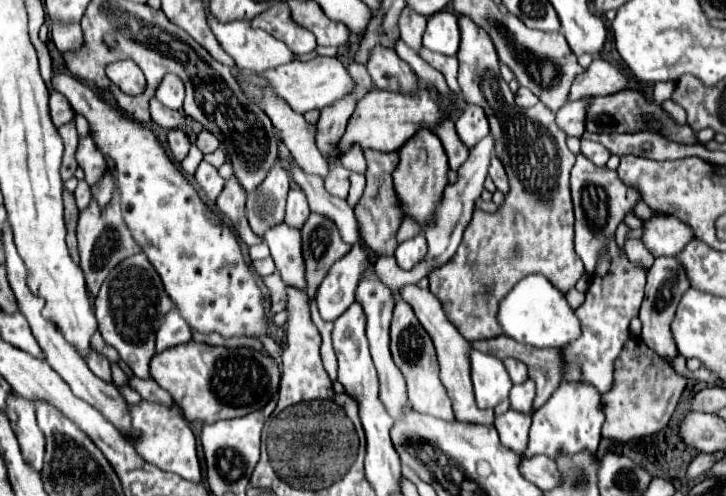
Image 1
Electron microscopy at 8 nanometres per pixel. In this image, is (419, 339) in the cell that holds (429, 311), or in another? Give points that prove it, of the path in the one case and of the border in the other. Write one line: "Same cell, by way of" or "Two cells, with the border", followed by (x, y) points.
Two cells, with the border (396, 300), (405, 301), (412, 307), (418, 321), (420, 321), (422, 327), (432, 338), (440, 366), (439, 376), (445, 385), (452, 409), (455, 411)

